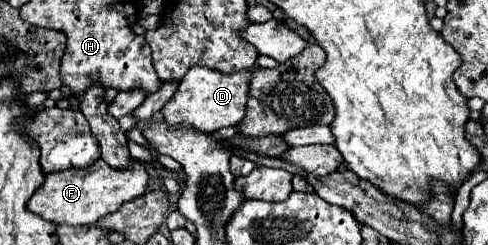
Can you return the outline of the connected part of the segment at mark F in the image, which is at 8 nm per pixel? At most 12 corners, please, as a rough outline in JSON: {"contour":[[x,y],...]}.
{"contour":[[125,170],[47,174],[27,208],[55,224],[95,224],[145,194],[149,176]]}

